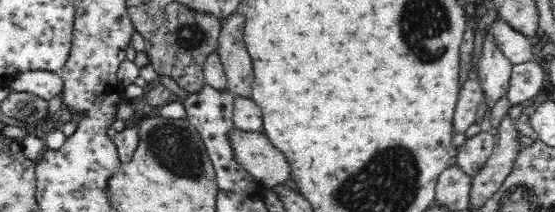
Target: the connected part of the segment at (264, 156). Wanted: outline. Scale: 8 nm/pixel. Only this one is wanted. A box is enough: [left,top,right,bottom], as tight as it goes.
[230,129,290,188]

